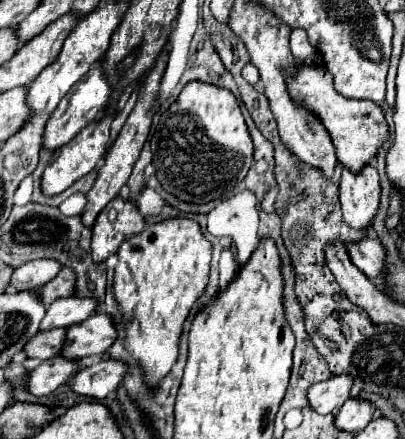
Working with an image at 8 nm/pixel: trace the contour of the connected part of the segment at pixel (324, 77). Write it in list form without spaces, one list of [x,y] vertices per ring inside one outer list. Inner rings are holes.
[[[300,61],[300,65],[302,65],[300,73],[288,79],[288,91],[292,99],[296,99],[296,103],[300,105],[306,105],[312,113],[320,115],[320,121],[324,123],[332,139],[332,145],[336,149],[336,159],[352,173],[362,171],[362,167],[376,157],[378,147],[388,139],[388,125],[382,109],[372,101],[342,97],[334,89],[332,73],[326,67],[314,67],[312,63],[304,63],[304,61]]]

